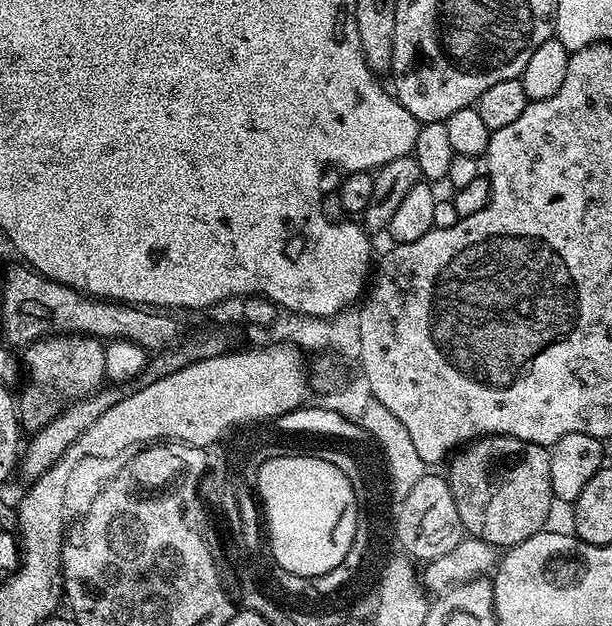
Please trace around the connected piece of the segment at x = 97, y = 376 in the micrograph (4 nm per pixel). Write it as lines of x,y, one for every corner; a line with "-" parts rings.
51,334
25,347
20,354
25,381
20,386
22,395
19,393
16,398
21,425
30,432
38,431
66,406
103,389
107,381
105,355
103,339
88,338
85,334

